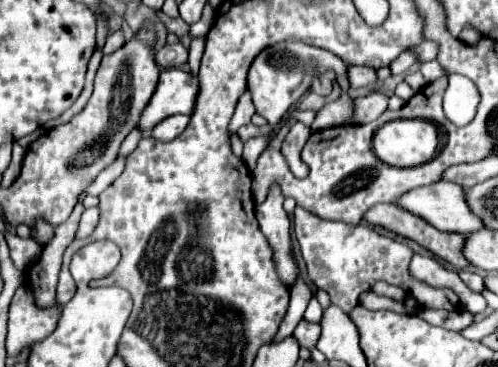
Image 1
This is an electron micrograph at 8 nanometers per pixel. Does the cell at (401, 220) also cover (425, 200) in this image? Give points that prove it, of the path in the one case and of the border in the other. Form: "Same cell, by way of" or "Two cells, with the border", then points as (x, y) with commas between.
Two cells, with the border (396, 204), (399, 204), (403, 209), (416, 213), (419, 217), (425, 218), (438, 230), (465, 234), (467, 236)

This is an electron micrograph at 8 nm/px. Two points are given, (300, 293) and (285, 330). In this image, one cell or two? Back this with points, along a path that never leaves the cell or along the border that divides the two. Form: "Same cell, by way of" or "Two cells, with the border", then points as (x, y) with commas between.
Same cell, by way of (296, 312)

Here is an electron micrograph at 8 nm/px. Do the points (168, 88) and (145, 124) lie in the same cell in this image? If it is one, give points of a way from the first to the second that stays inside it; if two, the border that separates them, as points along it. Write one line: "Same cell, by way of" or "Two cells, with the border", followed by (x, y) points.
Same cell, by way of (158, 106)

